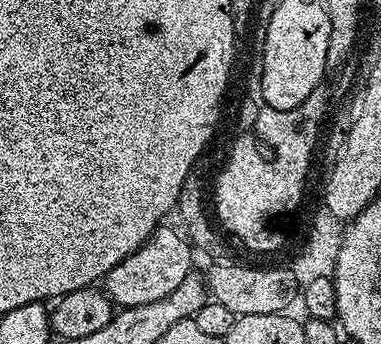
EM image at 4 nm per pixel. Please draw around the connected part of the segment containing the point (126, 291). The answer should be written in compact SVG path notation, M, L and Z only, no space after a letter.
M161 226L150 234L150 238L134 254L130 254L114 270L110 270L102 281L103 291L113 305L120 308L137 308L146 306L152 302L158 302L160 298L166 298L168 294L174 294L183 280L194 271L192 255L194 249L187 239L179 231Z

